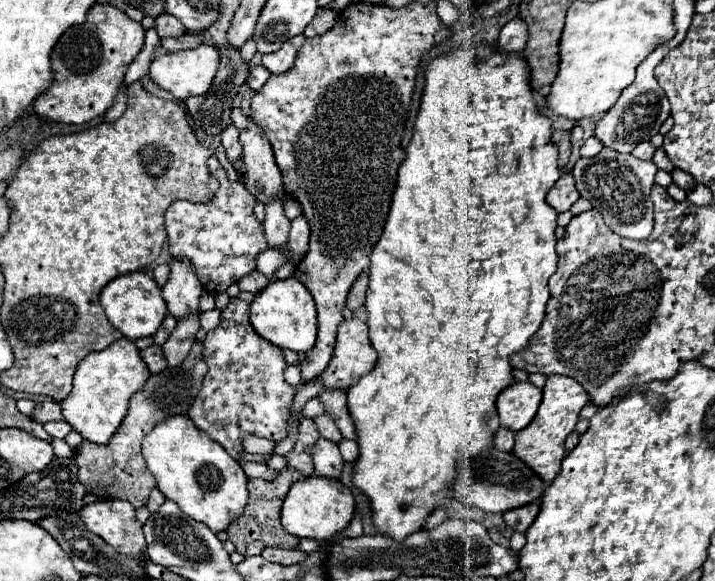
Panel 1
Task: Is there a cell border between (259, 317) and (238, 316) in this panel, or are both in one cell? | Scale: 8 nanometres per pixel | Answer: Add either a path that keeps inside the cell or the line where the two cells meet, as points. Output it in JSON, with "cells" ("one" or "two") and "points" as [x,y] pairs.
{"cells":"two","points":[[255,295],[254,300],[250,304],[249,321],[252,328],[254,328],[258,336],[283,349]]}

